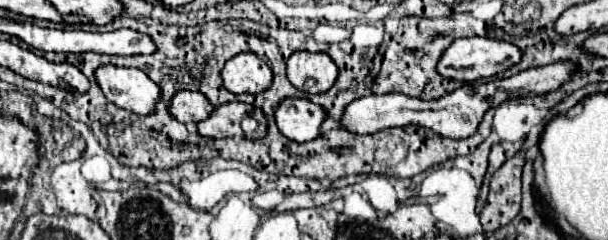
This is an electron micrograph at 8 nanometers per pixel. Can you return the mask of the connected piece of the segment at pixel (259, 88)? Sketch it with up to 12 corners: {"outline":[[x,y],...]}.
{"outline":[[256,54],[226,62],[222,82],[232,94],[270,88],[272,70]]}

